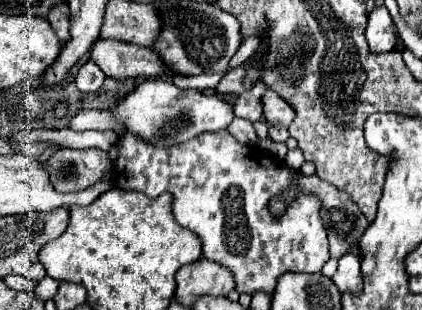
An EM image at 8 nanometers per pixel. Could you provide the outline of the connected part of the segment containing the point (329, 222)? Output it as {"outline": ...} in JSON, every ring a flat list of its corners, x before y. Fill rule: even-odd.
{"outline":[[294,170,292,186,286,192,282,192,282,196,274,196,274,200,270,200,270,212,274,212,274,216,282,216,282,212,290,204,294,204,294,200,298,198,298,192,310,192,310,194,318,194,320,196,320,200,322,200,322,220,324,220,324,228,326,228,328,240,330,240,330,256,332,258,344,256,352,248,352,244,362,238,364,230,368,228,368,220,362,216,360,208,344,192,340,192,336,186,320,180,316,174,314,176,306,176,300,170]]}

